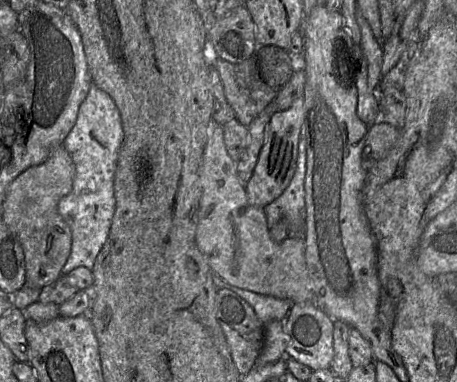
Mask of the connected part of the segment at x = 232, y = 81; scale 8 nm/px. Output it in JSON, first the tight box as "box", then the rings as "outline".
{"box":[215,53,278,127],"outline":[[[256,53],[238,64],[222,59],[215,61],[224,94],[234,111],[235,119],[248,127],[267,105],[272,103],[278,91],[262,79]]]}

